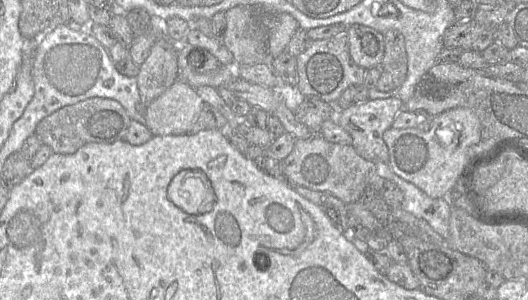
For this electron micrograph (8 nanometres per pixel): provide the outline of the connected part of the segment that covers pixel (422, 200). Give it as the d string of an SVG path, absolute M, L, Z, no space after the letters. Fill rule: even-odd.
M376 162L378 177L393 182L403 195L402 208L417 218L424 219L443 238L449 231L451 205L447 198L432 198L414 184L395 174L388 163Z

